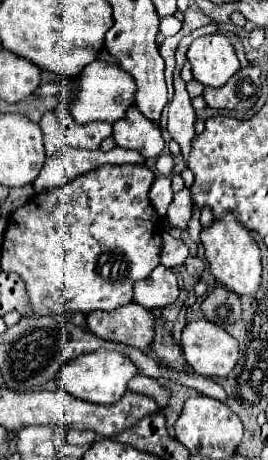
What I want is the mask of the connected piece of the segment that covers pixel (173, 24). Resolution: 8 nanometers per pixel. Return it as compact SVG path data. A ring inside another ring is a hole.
M163 17L161 19L161 27L159 27L159 31L161 31L161 35L163 37L171 37L171 35L175 35L175 33L179 33L179 29L181 29L181 21L177 19L177 17Z

